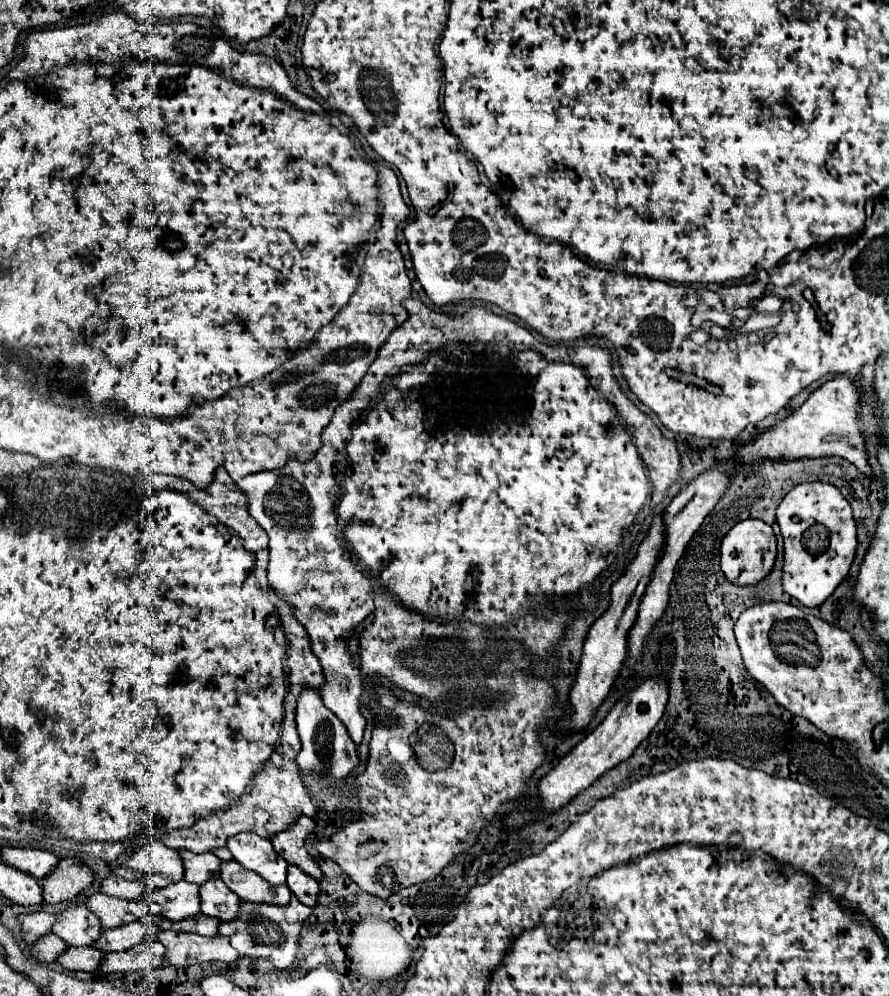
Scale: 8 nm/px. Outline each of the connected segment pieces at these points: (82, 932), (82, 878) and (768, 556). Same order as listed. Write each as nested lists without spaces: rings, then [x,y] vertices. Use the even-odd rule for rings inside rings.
[[[72,906],[58,916],[52,932],[68,946],[92,946],[102,934],[102,926],[86,906]]]
[[[62,858],[56,870],[42,880],[42,896],[48,904],[66,902],[90,888],[94,872],[78,858]]]
[[[744,520],[736,524],[722,540],[722,572],[732,584],[738,586],[756,586],[762,582],[774,568],[776,562],[776,536],[772,528],[762,520]]]

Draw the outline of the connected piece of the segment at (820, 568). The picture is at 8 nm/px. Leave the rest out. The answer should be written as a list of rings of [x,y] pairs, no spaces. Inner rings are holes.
[[[802,482],[784,496],[776,518],[784,538],[784,590],[804,606],[820,606],[844,580],[854,560],[856,524],[852,508],[832,484]]]

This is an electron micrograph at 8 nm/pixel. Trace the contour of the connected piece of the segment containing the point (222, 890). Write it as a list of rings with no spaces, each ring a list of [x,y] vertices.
[[[210,880],[200,886],[200,898],[202,898],[202,914],[220,918],[222,922],[234,920],[240,912],[240,898],[236,892],[230,892],[222,880]]]

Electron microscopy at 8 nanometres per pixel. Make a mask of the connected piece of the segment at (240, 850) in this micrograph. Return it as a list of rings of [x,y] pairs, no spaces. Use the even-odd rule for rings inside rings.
[[[242,832],[228,840],[228,850],[240,866],[256,872],[268,884],[286,884],[288,862],[274,852],[272,842],[268,838],[262,838],[252,832]]]

